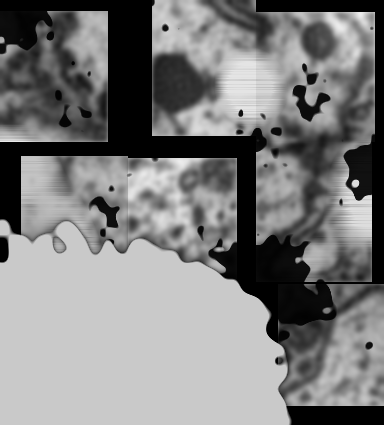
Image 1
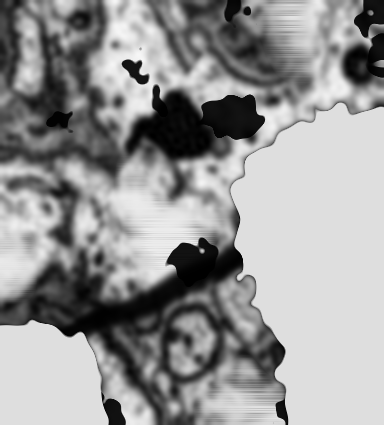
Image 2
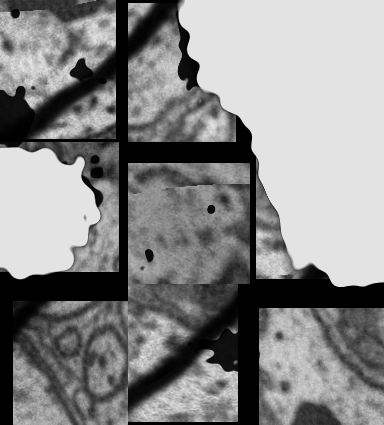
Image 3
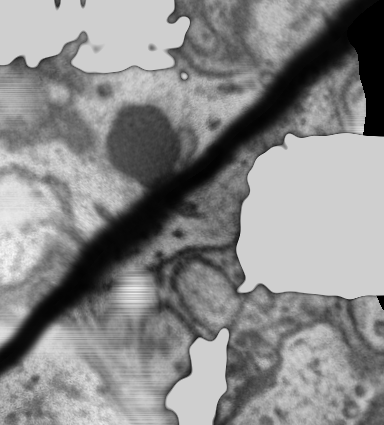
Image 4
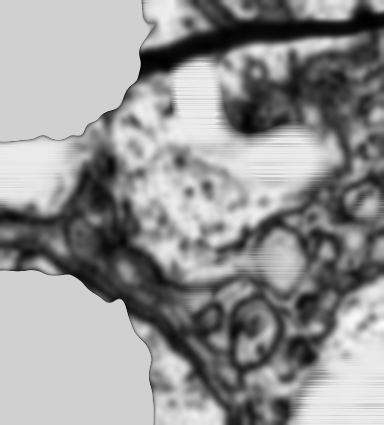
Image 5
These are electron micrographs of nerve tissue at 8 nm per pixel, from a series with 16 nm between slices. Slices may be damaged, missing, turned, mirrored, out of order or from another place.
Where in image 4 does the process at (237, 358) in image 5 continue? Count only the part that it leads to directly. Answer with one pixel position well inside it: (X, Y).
(168, 344)

